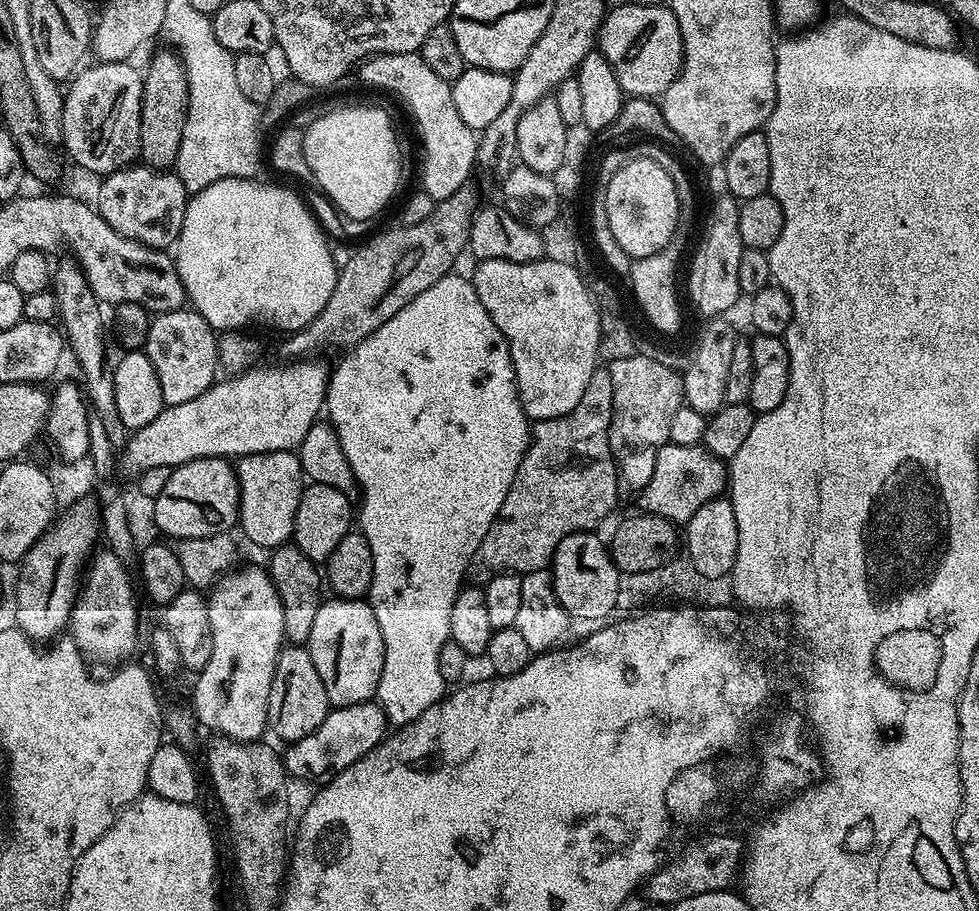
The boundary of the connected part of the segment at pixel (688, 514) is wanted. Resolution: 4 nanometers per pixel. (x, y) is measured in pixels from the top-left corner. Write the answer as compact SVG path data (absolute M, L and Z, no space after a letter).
M667 443L661 446L654 462L654 474L650 474L650 482L638 493L638 500L645 513L649 516L661 516L671 520L677 526L687 525L690 518L694 518L694 510L698 506L706 506L706 502L721 499L730 484L730 472L725 461L719 460L710 454L700 444L674 444Z

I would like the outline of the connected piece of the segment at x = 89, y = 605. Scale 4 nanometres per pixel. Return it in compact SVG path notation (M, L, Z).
M111 550L100 551L93 551L82 573L80 591L72 608L70 636L85 660L93 665L119 666L136 648L136 594L128 578L129 569Z

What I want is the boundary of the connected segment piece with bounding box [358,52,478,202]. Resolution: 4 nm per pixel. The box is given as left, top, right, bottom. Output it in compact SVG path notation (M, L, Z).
M414 52L406 54L382 54L381 56L370 56L359 65L360 80L364 84L369 84L372 88L385 88L388 92L393 92L398 99L404 100L406 107L412 111L412 116L416 119L416 128L420 131L420 140L424 143L424 165L420 168L419 187L434 201L450 198L469 183L468 175L472 172L472 167L478 164L478 136L472 131L466 122L462 122L457 108L454 106L452 97L452 85L447 80L438 78L430 66Z

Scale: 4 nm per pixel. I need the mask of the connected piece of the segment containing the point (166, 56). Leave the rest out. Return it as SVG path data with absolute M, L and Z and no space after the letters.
M175 51L160 52L143 73L140 111L140 155L147 167L168 170L173 167L182 146L182 130L188 117L188 75Z

